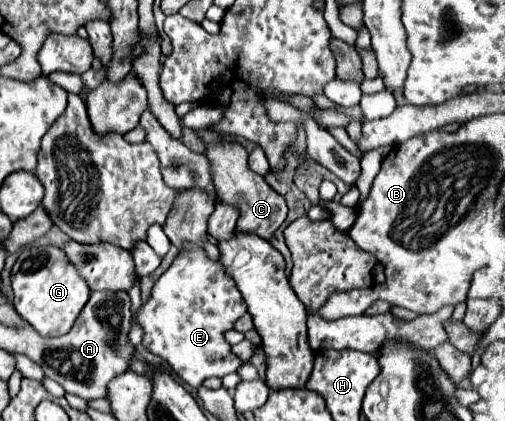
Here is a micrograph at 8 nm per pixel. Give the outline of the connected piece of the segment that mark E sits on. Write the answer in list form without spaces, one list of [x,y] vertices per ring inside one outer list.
[[[183,241],[181,251],[177,253],[171,267],[155,281],[151,289],[151,297],[139,307],[135,315],[135,323],[143,329],[143,347],[159,357],[163,357],[171,369],[183,379],[183,383],[191,387],[199,387],[209,377],[225,377],[227,373],[235,373],[241,367],[241,359],[233,355],[231,345],[225,341],[225,331],[233,329],[233,323],[247,313],[247,305],[241,293],[235,289],[231,277],[223,273],[223,267],[209,259],[205,249],[195,243]]]

